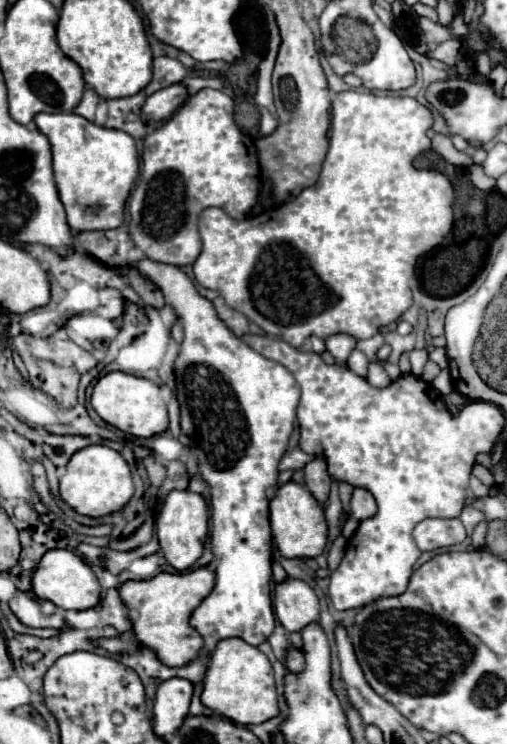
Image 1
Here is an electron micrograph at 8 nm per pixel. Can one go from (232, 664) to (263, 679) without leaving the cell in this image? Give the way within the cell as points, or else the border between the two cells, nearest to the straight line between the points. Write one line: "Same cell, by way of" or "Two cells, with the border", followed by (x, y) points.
Same cell, by way of (245, 663)

